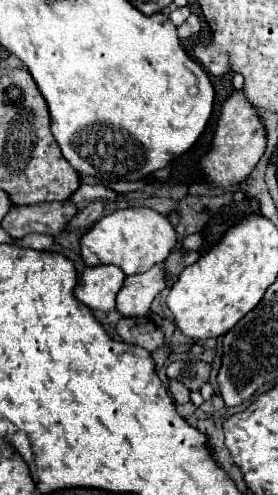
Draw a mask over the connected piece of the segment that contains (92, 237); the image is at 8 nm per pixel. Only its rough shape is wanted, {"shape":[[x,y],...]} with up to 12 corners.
{"shape":[[149,207],[105,215],[83,235],[87,267],[137,275],[177,245]]}

